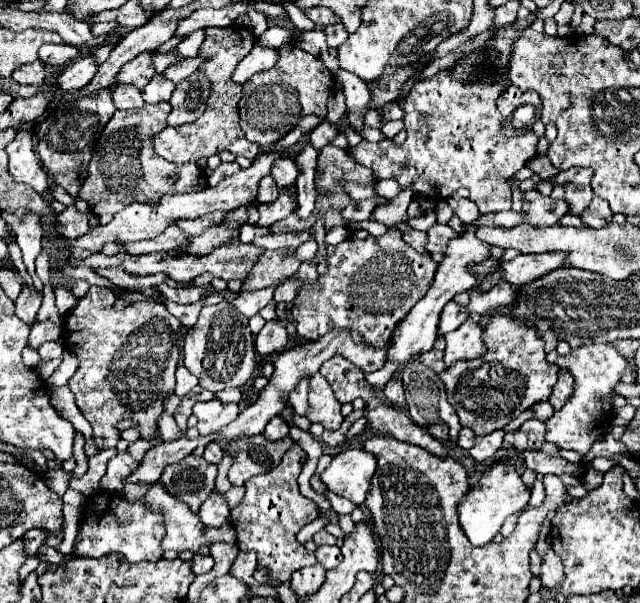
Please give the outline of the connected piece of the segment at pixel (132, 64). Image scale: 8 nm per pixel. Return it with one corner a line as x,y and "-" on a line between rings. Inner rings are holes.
149,51
149,53
139,53
133,61
129,61
127,65
123,65
125,69
121,69
119,73
119,83
133,83
139,89
143,85
147,85
147,81
151,81
151,77
157,75
155,67
153,67
153,55
157,51

